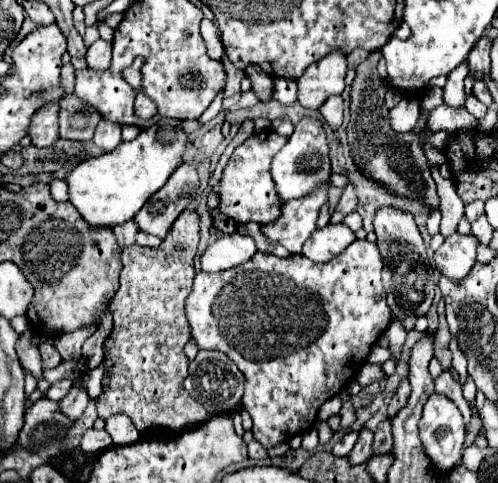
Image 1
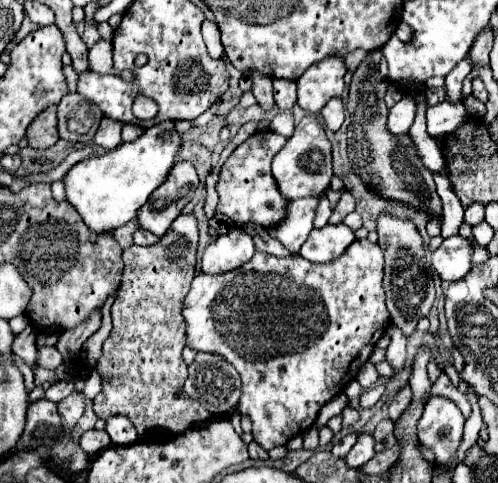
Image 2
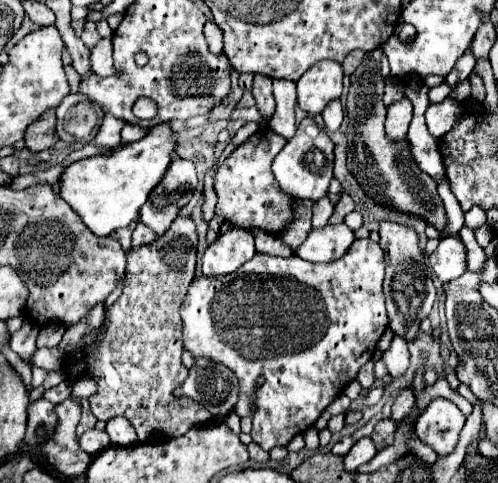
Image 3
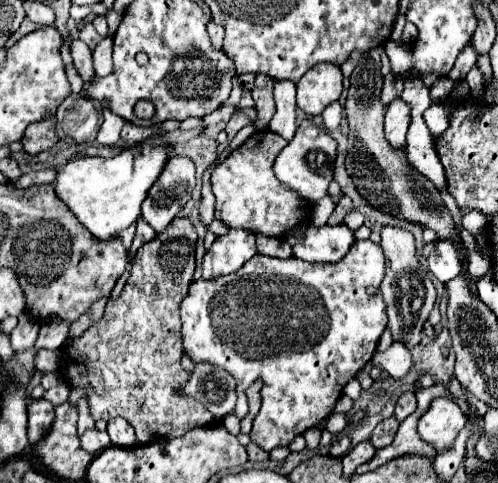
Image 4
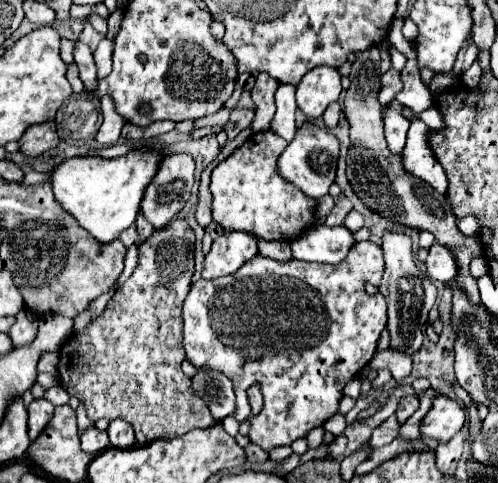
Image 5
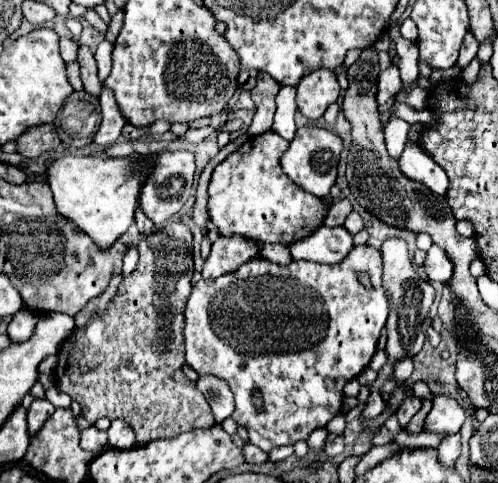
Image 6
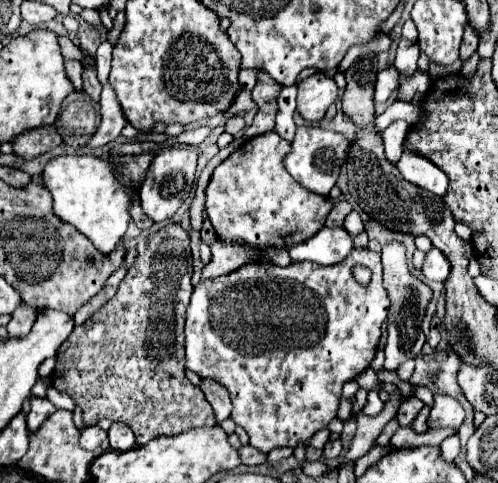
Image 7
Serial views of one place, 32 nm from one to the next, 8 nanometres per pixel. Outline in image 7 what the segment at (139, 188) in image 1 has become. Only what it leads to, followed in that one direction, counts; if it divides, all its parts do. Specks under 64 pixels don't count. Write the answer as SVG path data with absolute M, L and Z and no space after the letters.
M58 156L46 164L42 180L52 192L54 210L60 220L72 224L78 232L88 236L100 252L108 254L116 248L132 222L130 208L136 186L132 182L124 184L118 178L118 166L112 160L102 160L98 156Z

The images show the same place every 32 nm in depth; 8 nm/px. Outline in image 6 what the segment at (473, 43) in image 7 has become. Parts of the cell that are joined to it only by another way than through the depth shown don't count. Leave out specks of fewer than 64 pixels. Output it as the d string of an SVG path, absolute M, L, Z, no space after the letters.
M468 32L468 36L464 38L464 44L462 44L462 48L460 48L460 56L458 56L456 66L458 66L460 70L464 70L464 68L466 68L466 66L476 58L476 52L478 52L476 38Z

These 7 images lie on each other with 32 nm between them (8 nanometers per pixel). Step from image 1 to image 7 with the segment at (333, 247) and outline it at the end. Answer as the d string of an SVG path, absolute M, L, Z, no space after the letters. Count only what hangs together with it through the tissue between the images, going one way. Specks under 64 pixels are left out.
M320 228L312 238L290 248L292 262L316 262L332 266L342 262L352 250L352 236L344 228Z

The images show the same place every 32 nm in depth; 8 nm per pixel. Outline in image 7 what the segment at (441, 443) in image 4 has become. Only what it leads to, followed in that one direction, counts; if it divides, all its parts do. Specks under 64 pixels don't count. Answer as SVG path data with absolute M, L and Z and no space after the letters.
M434 396L434 406L428 416L428 428L454 428L458 430L464 422L464 408L452 396Z

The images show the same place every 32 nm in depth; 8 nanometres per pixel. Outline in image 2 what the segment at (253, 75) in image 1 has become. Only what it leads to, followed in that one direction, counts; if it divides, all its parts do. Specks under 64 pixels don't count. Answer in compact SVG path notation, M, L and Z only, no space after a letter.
M250 70L250 78L252 78L252 92L254 92L258 104L264 110L272 108L272 104L274 104L274 98L272 98L272 78L264 76L258 70Z

